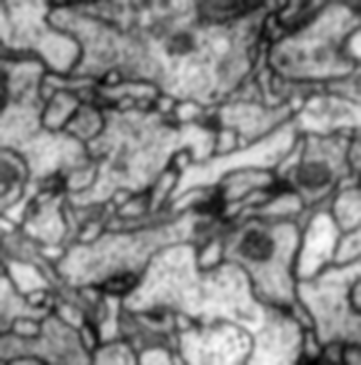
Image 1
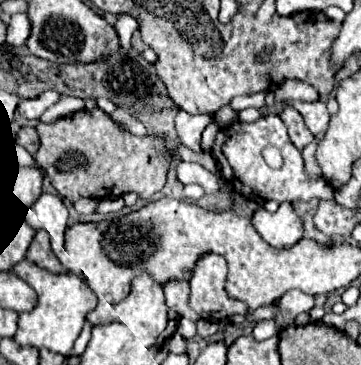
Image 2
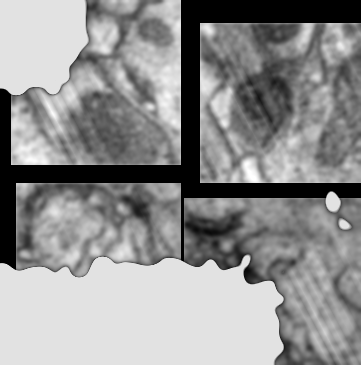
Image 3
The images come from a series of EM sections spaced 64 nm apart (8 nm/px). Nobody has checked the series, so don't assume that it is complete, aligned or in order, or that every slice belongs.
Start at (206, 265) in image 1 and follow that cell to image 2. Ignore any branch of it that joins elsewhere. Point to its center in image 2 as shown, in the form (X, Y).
(177, 295)

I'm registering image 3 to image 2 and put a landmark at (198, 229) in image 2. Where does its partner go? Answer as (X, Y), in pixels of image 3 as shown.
(321, 213)

